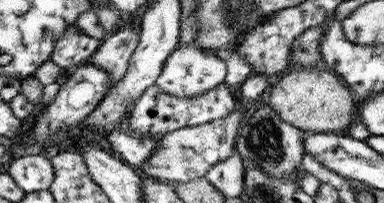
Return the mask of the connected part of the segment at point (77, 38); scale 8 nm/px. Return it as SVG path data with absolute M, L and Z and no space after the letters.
M76 25L69 27L53 49L52 59L59 65L64 73L69 72L90 57L101 45L101 40L88 37Z

